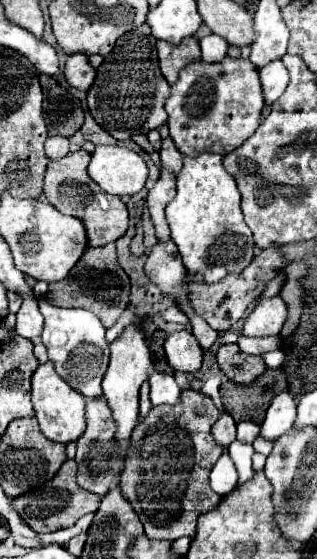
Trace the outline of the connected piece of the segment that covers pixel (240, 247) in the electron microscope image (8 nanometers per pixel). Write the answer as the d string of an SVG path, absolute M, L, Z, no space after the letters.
M199 154L199 156L183 156L183 168L177 176L177 196L165 210L167 222L171 226L171 240L177 244L179 254L183 256L183 264L189 274L203 274L207 284L215 284L225 278L229 272L239 274L253 260L253 234L243 220L241 212L241 194L237 190L235 180L223 168L223 156L219 154Z

